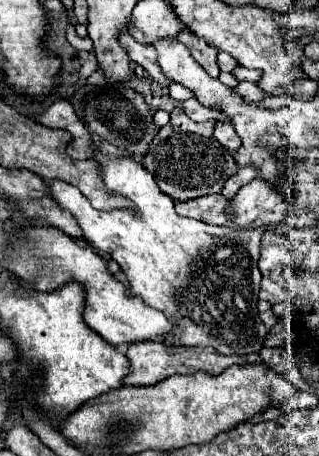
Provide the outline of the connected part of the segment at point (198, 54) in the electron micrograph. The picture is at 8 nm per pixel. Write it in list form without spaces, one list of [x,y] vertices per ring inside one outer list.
[[[187,28],[179,34],[179,42],[189,48],[193,58],[207,70],[207,74],[211,78],[219,78],[219,66],[217,66],[217,54],[219,54],[219,50],[217,48],[209,46],[207,42],[201,42],[201,38],[191,34]]]

